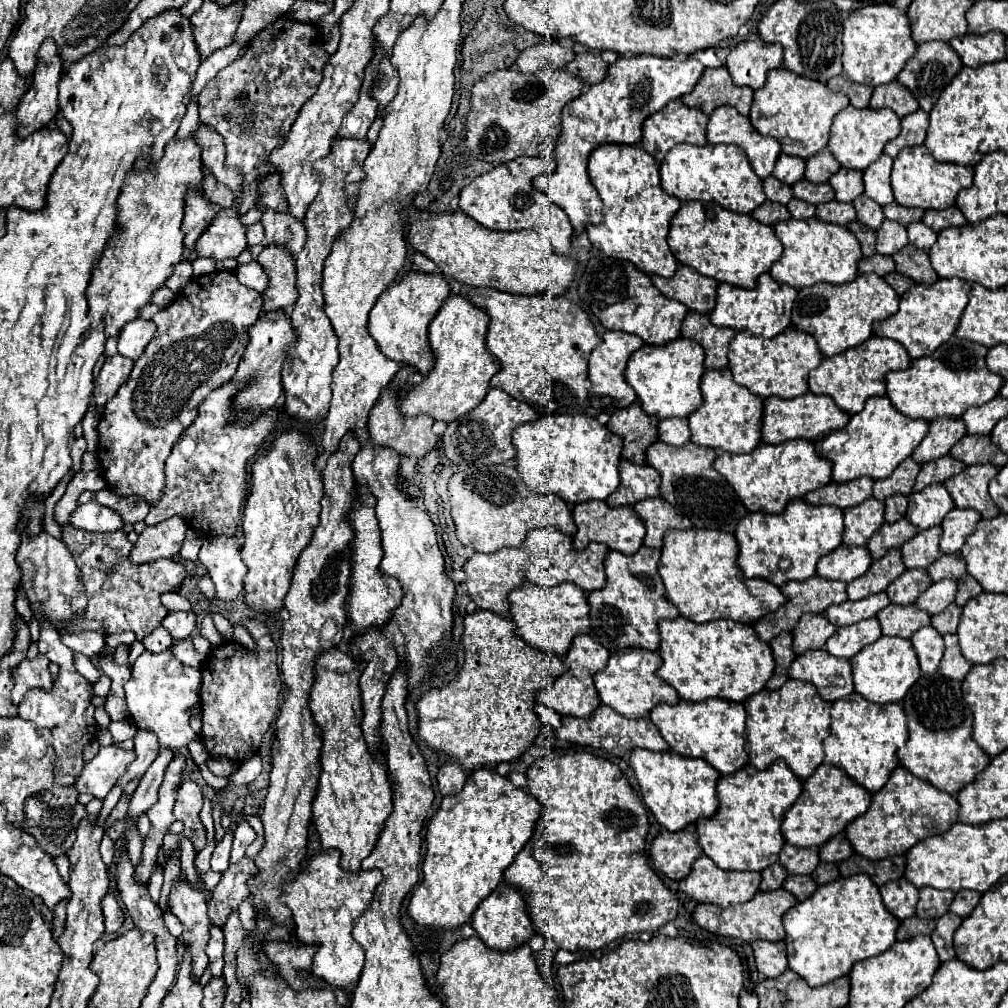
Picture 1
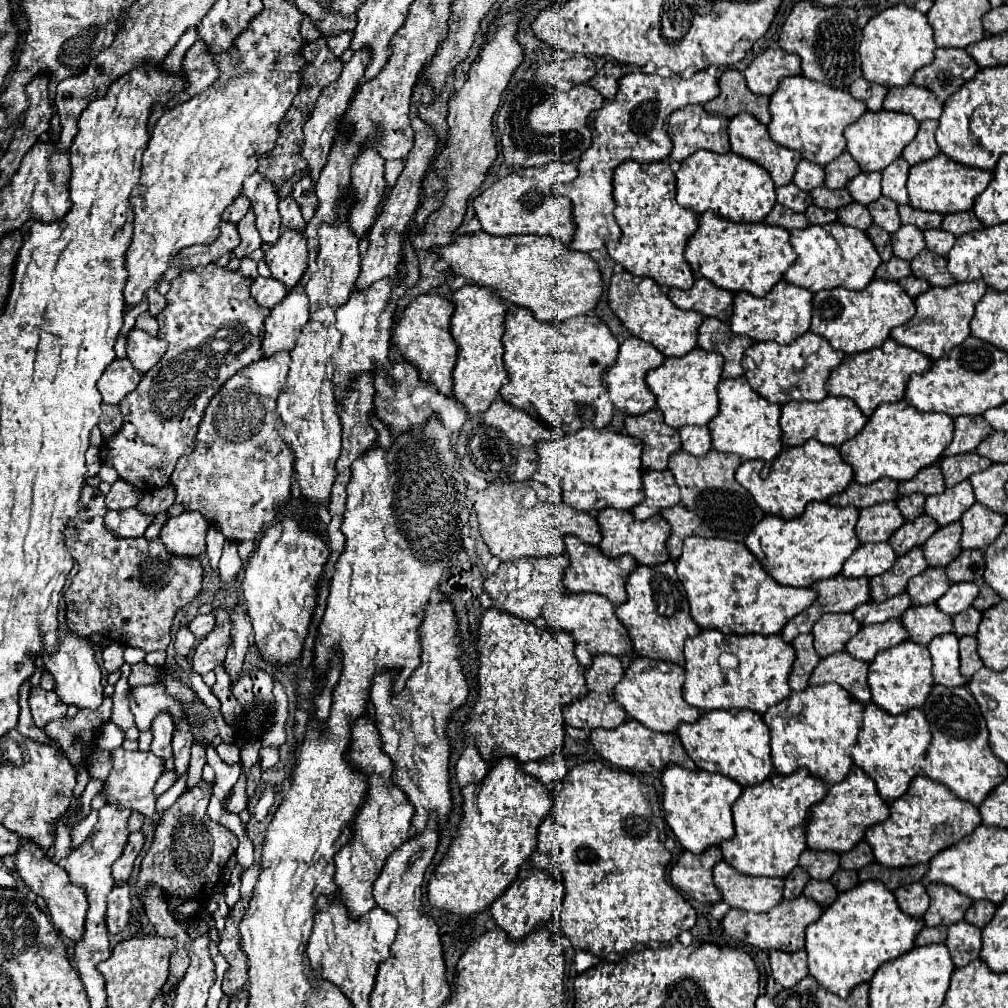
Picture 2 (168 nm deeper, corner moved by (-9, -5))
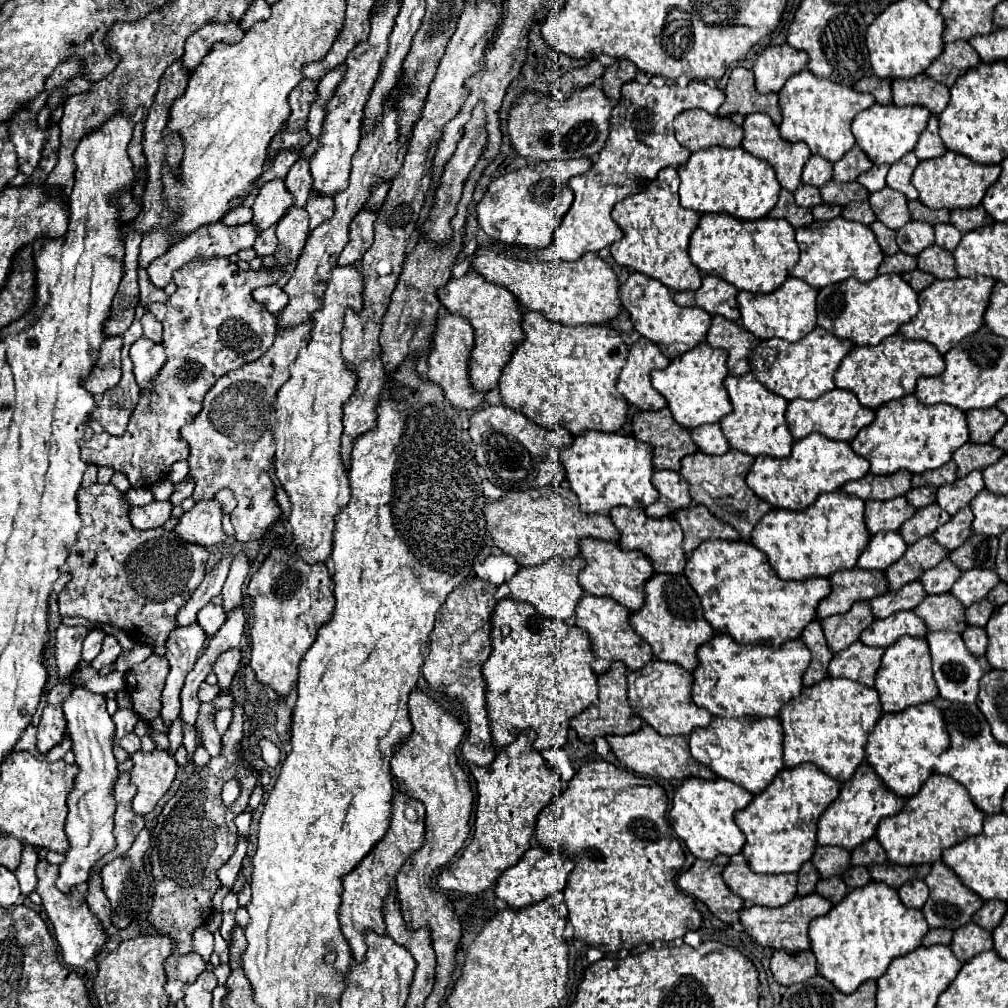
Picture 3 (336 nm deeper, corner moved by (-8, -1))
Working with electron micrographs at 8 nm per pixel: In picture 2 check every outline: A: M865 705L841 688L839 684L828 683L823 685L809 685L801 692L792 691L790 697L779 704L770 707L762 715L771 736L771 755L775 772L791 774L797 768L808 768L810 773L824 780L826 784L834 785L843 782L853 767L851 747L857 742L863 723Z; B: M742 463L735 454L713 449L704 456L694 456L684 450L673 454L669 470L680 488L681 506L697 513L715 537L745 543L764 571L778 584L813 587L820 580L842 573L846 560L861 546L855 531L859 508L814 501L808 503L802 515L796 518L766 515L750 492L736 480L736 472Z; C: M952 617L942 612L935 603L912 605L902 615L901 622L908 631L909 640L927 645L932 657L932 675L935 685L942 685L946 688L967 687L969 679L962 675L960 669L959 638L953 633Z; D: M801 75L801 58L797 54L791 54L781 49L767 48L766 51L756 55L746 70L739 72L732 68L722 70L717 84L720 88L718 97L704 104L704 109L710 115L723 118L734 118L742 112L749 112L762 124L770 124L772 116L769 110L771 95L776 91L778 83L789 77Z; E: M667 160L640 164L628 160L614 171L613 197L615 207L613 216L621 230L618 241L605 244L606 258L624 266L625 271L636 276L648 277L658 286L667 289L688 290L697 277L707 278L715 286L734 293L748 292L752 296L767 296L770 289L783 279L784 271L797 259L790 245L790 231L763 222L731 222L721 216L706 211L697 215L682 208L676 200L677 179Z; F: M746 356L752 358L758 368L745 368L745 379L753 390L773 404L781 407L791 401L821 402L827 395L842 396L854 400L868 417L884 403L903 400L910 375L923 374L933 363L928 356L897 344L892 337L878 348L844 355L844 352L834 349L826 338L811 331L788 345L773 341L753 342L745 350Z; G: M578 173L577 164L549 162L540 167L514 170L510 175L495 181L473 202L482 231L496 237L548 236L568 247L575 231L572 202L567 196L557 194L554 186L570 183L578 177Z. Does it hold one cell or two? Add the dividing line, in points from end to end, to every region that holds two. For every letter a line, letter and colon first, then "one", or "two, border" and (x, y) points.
A: one
B: two, border (767, 515), (745, 536), (745, 542)
C: two, border (952, 633), (945, 632), (936, 635), (926, 644)
D: two, border (742, 72), (747, 86), (754, 93), (770, 96)
E: two, border (699, 215), (697, 228), (687, 240), (684, 248), (686, 262), (696, 277)
F: two, border (845, 355), (827, 377), (825, 390), (828, 394)
G: one

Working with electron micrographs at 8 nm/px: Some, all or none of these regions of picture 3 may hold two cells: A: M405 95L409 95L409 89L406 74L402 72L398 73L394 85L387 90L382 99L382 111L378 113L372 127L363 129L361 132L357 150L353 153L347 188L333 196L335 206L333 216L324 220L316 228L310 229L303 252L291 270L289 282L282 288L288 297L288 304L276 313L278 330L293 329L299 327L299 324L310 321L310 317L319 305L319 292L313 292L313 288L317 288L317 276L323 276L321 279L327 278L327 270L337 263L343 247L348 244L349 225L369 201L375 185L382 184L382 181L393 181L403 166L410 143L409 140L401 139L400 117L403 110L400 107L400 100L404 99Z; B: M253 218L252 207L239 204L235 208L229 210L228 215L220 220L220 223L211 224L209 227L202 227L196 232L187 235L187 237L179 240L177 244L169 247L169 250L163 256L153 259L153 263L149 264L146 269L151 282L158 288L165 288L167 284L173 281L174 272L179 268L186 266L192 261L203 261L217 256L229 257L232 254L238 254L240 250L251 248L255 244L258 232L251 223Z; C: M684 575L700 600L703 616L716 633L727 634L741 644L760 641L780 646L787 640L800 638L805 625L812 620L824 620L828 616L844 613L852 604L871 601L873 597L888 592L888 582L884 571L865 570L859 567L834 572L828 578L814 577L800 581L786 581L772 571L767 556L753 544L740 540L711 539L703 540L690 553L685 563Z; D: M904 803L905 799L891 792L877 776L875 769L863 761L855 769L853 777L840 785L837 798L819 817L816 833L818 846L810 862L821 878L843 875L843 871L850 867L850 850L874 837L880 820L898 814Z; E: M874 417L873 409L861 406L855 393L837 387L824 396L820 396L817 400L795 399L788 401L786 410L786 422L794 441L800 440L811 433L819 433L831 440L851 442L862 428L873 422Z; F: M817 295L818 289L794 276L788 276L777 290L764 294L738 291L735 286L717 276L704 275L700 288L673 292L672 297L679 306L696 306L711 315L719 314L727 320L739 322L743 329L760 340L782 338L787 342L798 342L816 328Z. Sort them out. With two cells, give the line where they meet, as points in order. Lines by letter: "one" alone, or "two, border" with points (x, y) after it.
A: one
B: two, border (220, 222), (222, 221), (226, 225), (249, 223)
C: two, border (828, 578), (830, 591), (814, 609), (814, 619)
D: two, border (818, 845), (839, 846), (849, 851)
E: one
F: two, border (738, 291), (735, 299), (739, 312), (739, 321)

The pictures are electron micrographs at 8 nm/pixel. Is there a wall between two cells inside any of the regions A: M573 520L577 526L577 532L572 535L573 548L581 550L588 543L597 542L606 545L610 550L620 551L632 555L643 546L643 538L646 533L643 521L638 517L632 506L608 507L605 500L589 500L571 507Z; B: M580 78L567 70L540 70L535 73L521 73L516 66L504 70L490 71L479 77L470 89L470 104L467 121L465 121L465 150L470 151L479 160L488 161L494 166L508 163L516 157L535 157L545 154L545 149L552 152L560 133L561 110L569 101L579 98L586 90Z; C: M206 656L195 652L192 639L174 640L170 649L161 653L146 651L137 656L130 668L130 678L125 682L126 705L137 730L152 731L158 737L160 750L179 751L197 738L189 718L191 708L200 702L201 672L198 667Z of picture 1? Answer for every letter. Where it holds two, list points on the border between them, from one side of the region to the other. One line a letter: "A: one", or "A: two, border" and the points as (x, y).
A: one
B: one
C: two, border (170, 649), (171, 653), (185, 665), (197, 668)

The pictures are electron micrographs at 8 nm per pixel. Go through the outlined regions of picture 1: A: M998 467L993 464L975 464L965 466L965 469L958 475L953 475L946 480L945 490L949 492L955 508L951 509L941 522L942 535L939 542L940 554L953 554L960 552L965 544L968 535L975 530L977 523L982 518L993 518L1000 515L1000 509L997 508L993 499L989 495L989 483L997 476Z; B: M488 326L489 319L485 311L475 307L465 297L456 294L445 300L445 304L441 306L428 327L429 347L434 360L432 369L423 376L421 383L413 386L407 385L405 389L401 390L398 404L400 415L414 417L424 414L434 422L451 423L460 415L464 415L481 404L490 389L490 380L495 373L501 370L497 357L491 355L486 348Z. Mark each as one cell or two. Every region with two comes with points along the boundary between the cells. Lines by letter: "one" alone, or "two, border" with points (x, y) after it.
A: two, border (955, 508), (972, 508), (981, 518)
B: one

